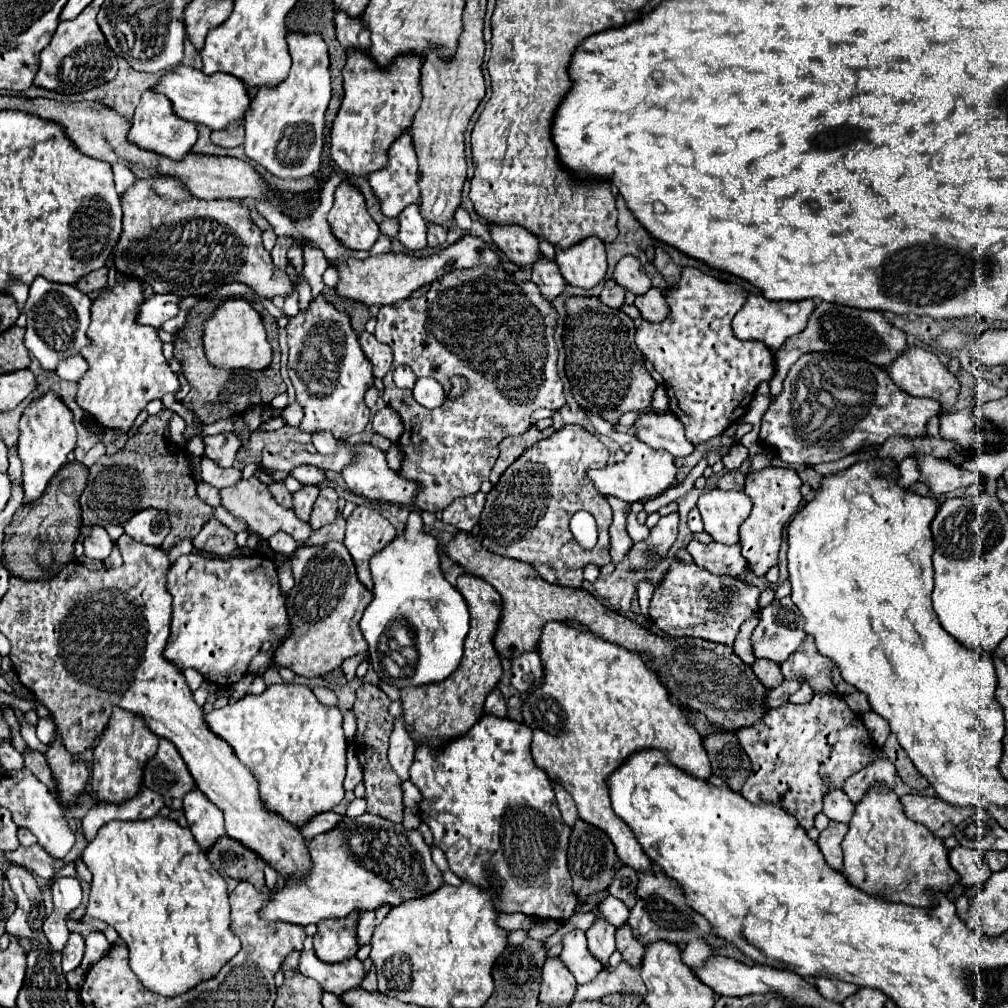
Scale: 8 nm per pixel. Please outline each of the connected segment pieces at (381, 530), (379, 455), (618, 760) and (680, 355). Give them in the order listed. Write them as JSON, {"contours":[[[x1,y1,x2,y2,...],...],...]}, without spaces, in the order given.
{"contours":[[[357,506,347,518,347,532,343,542,355,560,359,580,367,588,373,586,369,558,379,552,393,536,395,526,369,506]],[[359,444,359,446,355,446,355,452,357,452,357,460,341,470,349,490,353,490,355,494,363,494,363,496,367,496,371,500,405,504,405,506,415,500,415,496,417,496,415,492,419,492,421,484,417,480,403,478,397,470,391,470,389,464,387,464,385,452,381,452,379,448,373,448,371,444]],[[549,622,543,628,539,656,545,666,545,682,537,690,533,690,523,702,523,722,529,724,529,728,533,730,531,754,535,764,539,764,539,768,543,768,553,782,559,782,573,796,581,820,601,828,611,838,623,864,639,872,651,872,653,862,649,860,649,856,645,856,639,840,635,838,631,828,613,814,607,780,617,768,623,766,623,762,631,754,653,748,665,752,669,762,683,772,699,780,709,780,711,762,703,746,701,734,689,724,681,706,675,706,669,700,667,690,657,680,655,672,647,668,639,654,615,646,591,632,579,632,563,622]],[[695,270,695,272,683,272,679,284,673,288,665,288,663,296,669,306,667,318,661,322,643,320,641,326,637,328,635,342,639,352,663,376,669,392,673,392,667,394,671,400,669,410,683,422,687,440,691,444,707,442,713,436,719,436,727,426,731,426,747,412,757,386,763,380,771,380,775,376,775,356,763,342,739,340,731,330,731,320,747,298,743,286,733,282,723,282,715,276]]]}

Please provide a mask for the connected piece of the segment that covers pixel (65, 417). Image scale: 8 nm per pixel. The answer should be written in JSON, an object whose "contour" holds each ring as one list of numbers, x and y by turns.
{"contour":[[47,390,39,398,31,400,25,408,21,422,19,422,19,458,23,462,23,488,25,488,25,502,37,500,45,486,49,484,51,476,67,464,67,454,75,448,77,430,73,424,73,412,65,406,65,402,53,392]]}

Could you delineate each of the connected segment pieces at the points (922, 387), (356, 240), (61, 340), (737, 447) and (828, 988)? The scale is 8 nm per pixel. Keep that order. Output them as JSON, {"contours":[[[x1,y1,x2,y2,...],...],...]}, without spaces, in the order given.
{"contours":[[[911,344,901,356,895,358,885,370,887,370,887,374,891,376,891,380,895,380,895,384,897,384,903,392,907,392,907,394,911,394,911,396,925,396,925,398,935,398,935,400,939,400,939,402,941,402,941,414,947,414,947,412,951,410,953,402,957,400,959,384,957,384,955,376,941,364,941,360,939,360,933,352,929,352,929,350,921,348,921,346]],[[341,182,337,186,329,224,335,228,335,236,351,250,371,250,379,238,379,226,369,216,365,196,353,182]],[[39,276,31,288,25,304,27,314,27,332,25,346,39,360,39,364,55,372,57,364,67,356,81,356,81,350,91,344,87,336,87,328,91,322,91,298,79,292,73,284,59,284]],[[735,442,735,444,729,446,729,452,721,460,723,460,723,464,725,464,727,470,737,470,743,464,743,460,747,458,747,454,749,454,747,448,743,444]],[[817,978,815,986,819,988,821,996,827,1000,835,1000,835,1002,843,1002,847,996,855,994,857,986,843,982,843,980,835,980,835,978]]]}

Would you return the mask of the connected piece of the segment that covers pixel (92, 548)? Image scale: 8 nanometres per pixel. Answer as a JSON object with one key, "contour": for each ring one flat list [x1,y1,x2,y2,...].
{"contour":[[93,526,91,534,83,540,85,556,93,560,105,560,113,550,113,540,109,538,107,530,103,526]]}

